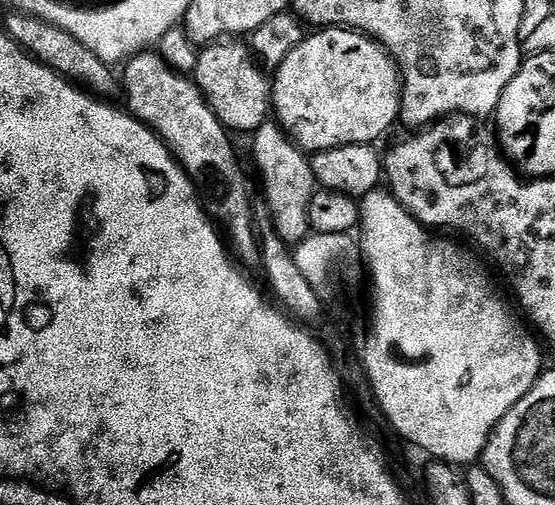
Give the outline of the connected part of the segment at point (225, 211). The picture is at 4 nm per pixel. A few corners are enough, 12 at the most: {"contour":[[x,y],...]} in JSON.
{"contour":[[159,52],[122,70],[126,109],[196,183],[241,267],[259,267],[233,135]]}

